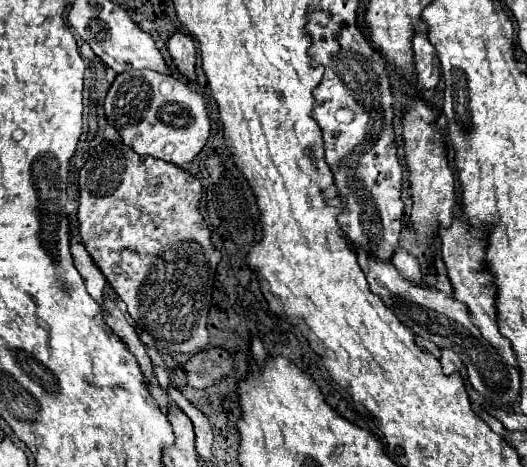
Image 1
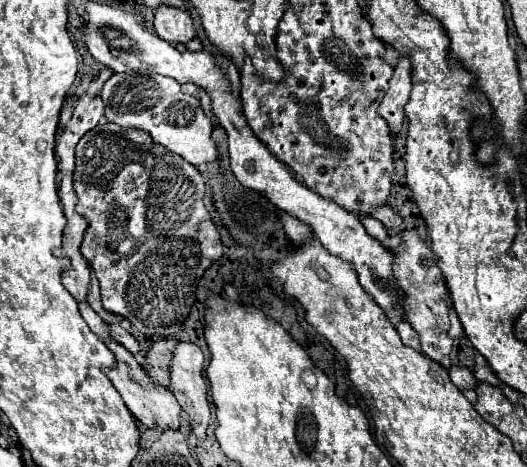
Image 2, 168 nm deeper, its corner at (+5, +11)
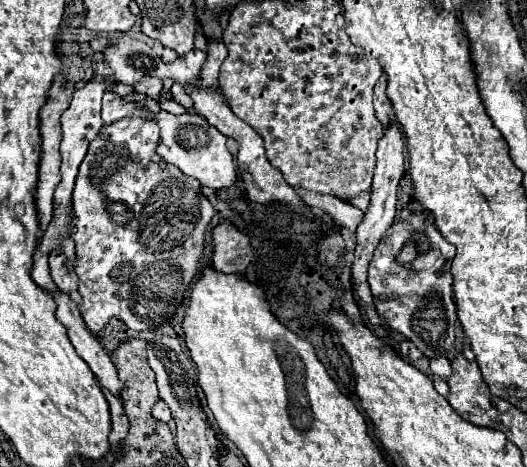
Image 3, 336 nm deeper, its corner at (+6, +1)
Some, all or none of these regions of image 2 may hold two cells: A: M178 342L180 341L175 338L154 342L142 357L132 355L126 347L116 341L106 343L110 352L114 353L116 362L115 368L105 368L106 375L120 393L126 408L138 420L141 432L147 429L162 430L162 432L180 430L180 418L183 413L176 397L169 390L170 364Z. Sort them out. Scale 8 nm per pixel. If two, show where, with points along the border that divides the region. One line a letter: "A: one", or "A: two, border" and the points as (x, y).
A: two, border (138, 357), (138, 362), (146, 373), (157, 384), (168, 388)

